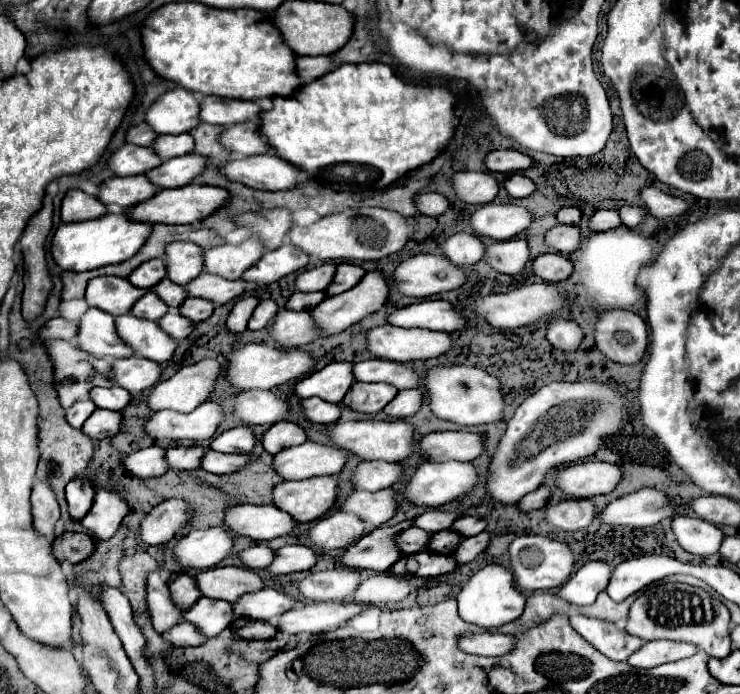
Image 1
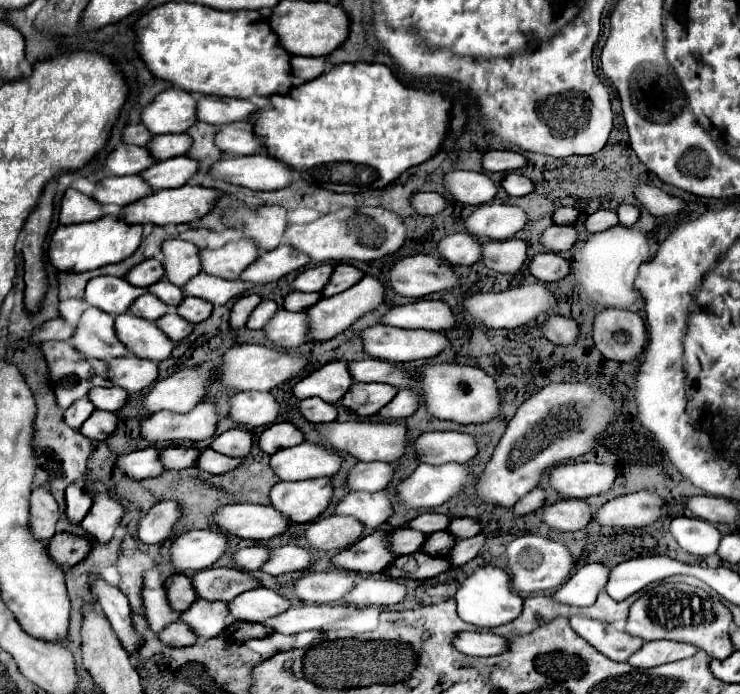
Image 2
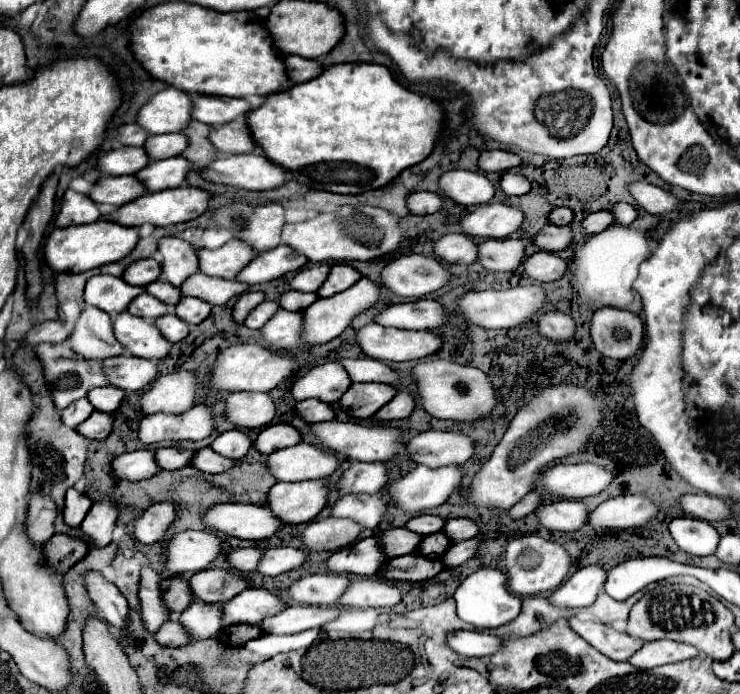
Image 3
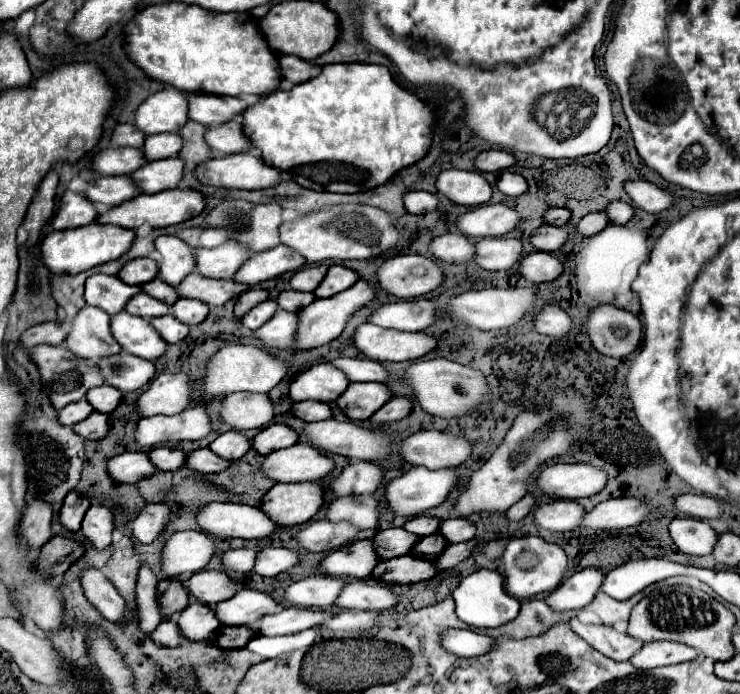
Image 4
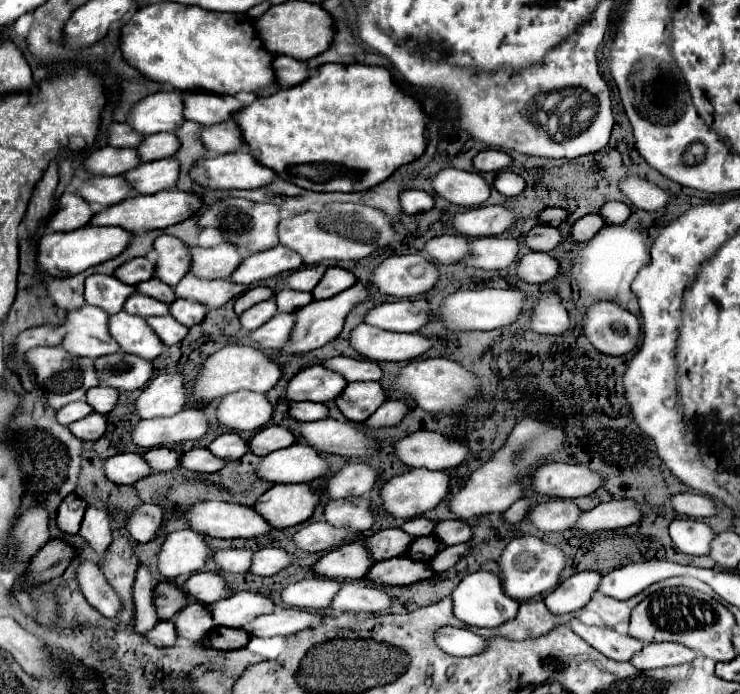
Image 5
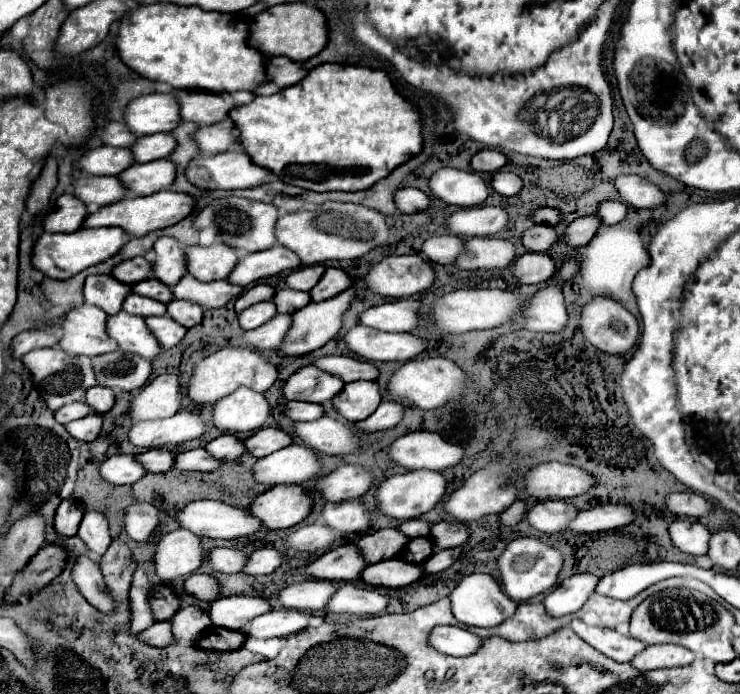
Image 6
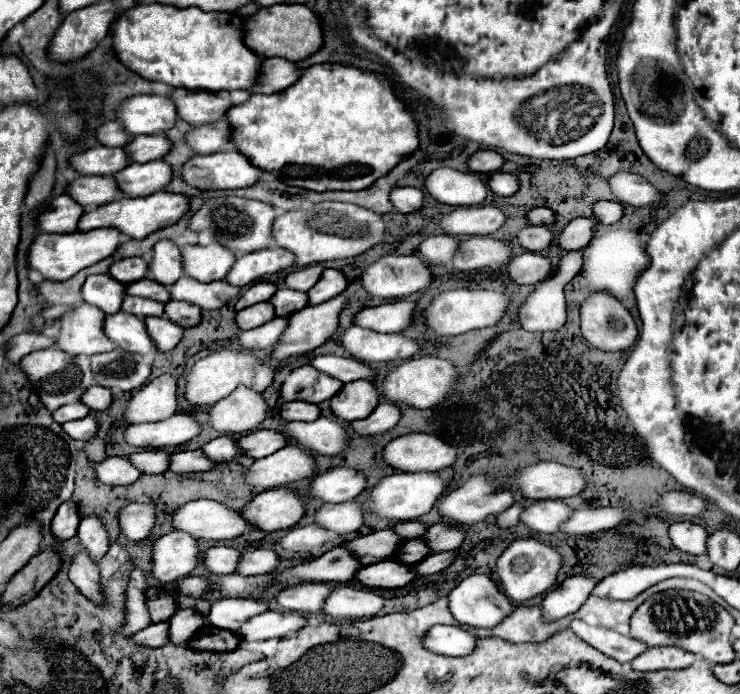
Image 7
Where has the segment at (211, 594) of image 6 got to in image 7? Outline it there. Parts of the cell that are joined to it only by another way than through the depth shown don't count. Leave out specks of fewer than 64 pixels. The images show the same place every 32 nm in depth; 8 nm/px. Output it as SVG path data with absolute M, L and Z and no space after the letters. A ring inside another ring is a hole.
M186 576L178 584L178 592L184 596L200 598L202 594L206 594L206 590L208 590L208 580L200 578L200 576Z

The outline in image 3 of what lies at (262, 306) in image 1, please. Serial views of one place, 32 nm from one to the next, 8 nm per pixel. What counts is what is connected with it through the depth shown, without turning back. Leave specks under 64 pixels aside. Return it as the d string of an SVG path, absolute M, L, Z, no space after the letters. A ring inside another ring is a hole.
M264 300L262 304L258 304L258 306L246 316L244 326L246 326L246 328L252 328L252 330L258 330L258 328L262 328L262 326L274 316L276 310L278 310L278 304L276 304L276 302Z

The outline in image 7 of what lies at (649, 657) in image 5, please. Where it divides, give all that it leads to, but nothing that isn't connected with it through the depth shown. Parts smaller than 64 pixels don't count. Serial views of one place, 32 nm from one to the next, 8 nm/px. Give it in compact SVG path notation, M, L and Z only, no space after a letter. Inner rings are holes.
M656 646L648 648L636 660L632 660L632 668L638 672L652 672L652 670L680 670L692 666L696 656L676 646Z

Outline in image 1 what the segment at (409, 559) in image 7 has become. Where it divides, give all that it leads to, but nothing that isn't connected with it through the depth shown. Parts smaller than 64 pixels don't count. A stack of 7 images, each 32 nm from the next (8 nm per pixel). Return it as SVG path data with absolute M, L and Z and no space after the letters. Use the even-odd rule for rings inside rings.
M442 530L442 532L436 532L432 534L432 540L428 542L428 550L430 552L436 552L436 554L444 554L444 556L450 556L456 546L460 542L460 536L452 530Z

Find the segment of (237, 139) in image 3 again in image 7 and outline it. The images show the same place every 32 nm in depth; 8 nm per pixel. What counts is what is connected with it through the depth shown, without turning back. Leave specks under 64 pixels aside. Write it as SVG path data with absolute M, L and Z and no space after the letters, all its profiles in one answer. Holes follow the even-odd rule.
M218 120L216 124L194 126L186 132L184 140L196 154L214 154L230 142L230 124L228 120Z

